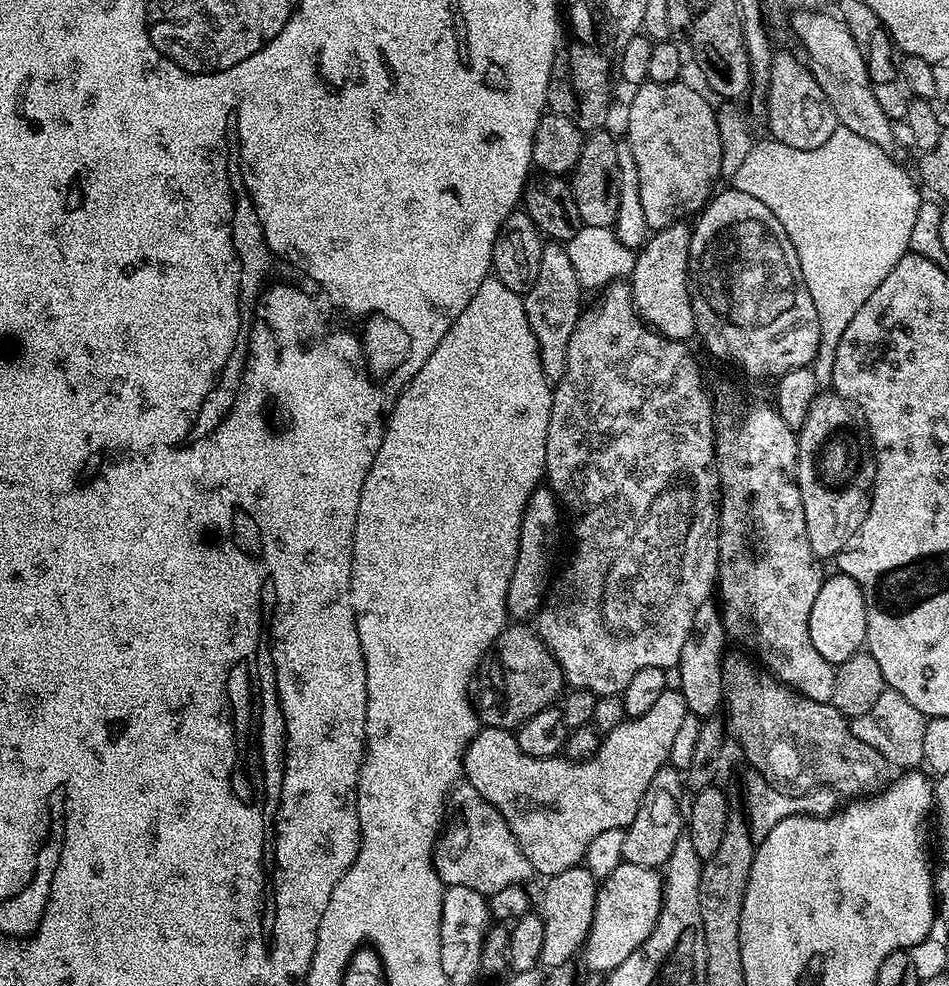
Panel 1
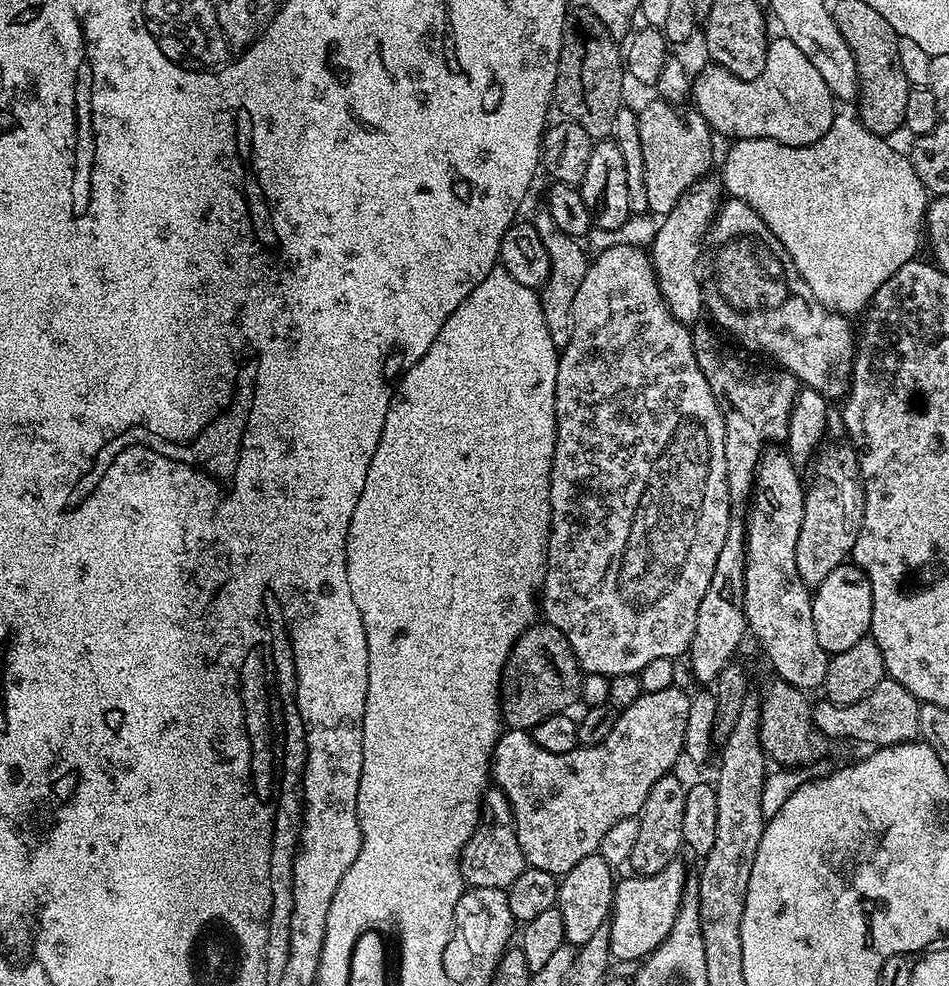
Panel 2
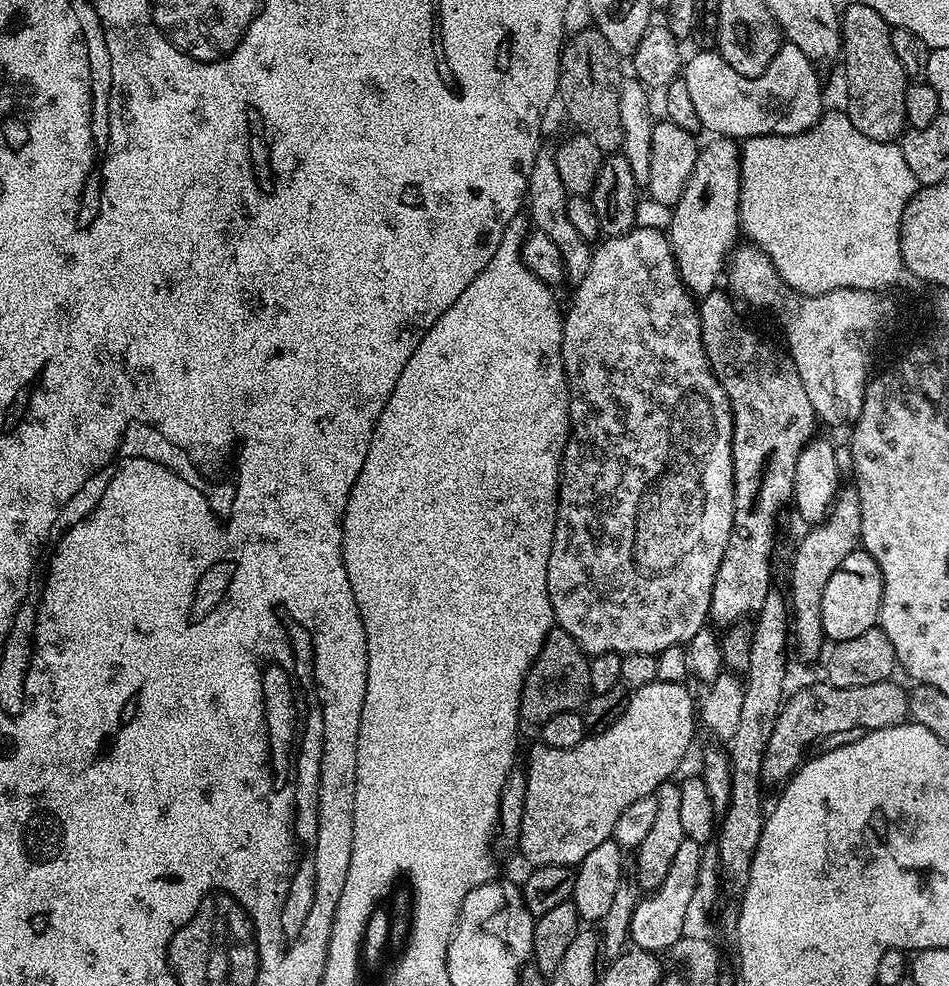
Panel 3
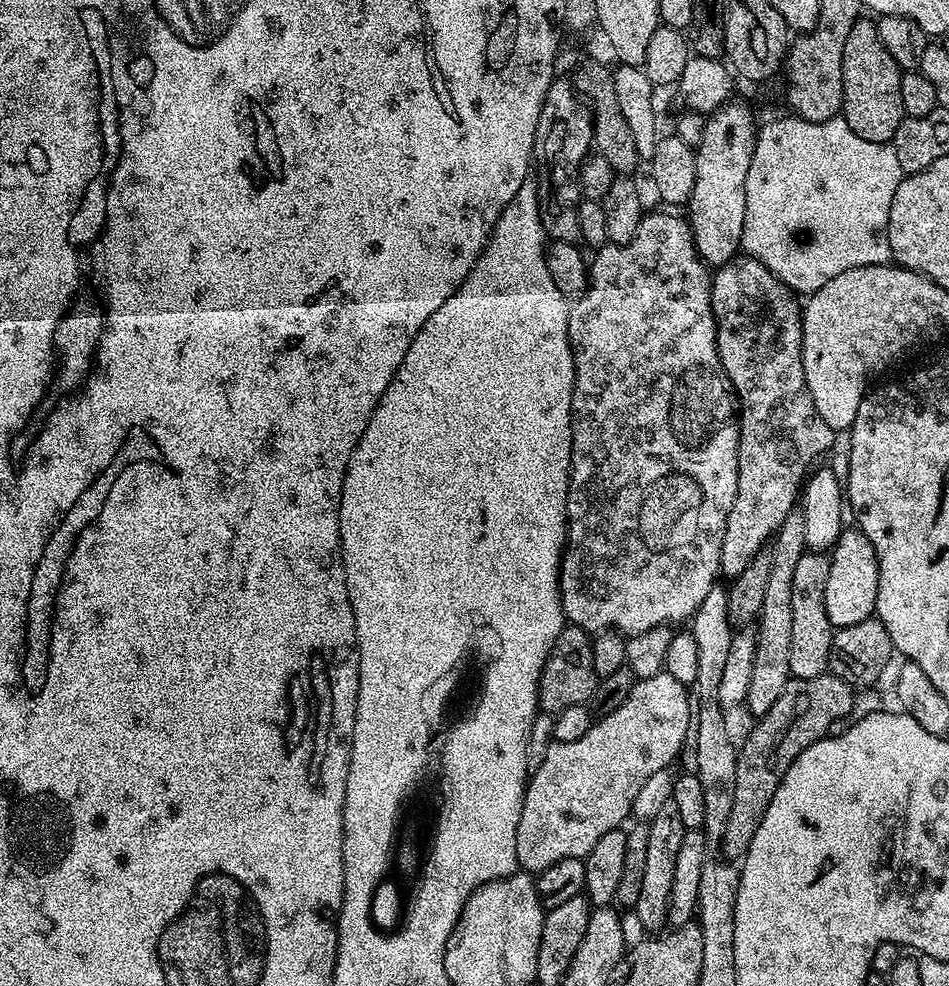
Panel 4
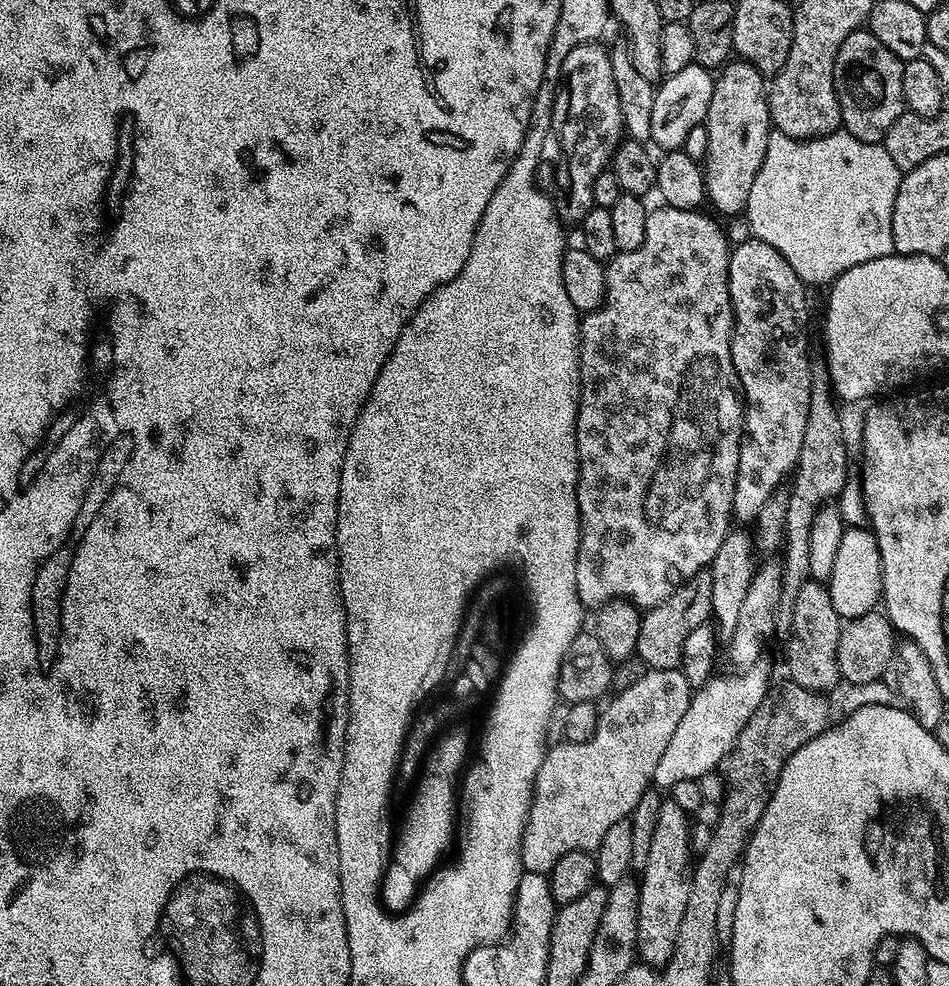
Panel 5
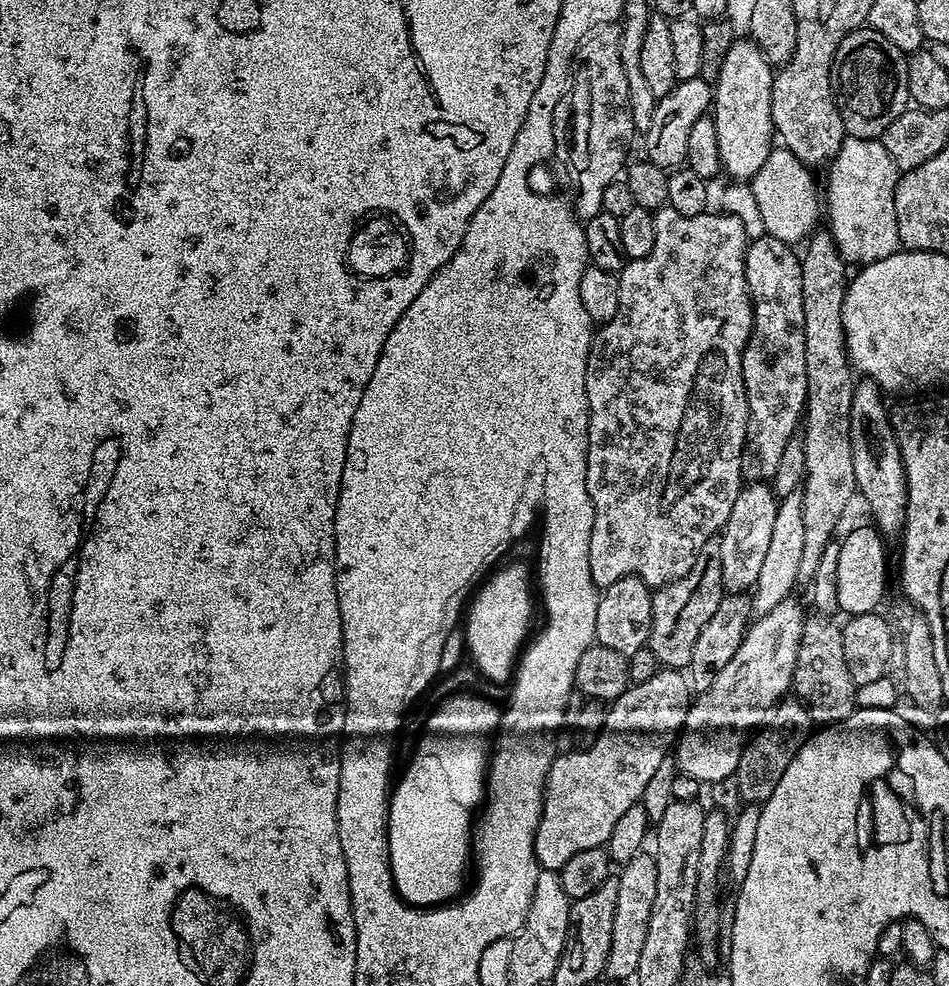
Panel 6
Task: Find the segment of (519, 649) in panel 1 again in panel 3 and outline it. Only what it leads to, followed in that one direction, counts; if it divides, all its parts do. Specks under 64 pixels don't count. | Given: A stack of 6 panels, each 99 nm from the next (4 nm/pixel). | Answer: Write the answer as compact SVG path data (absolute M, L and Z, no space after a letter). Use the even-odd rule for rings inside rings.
M559 626L553 627L544 639L539 654L534 658L520 691L520 718L525 725L538 726L554 714L580 712L588 703L590 686L589 657Z

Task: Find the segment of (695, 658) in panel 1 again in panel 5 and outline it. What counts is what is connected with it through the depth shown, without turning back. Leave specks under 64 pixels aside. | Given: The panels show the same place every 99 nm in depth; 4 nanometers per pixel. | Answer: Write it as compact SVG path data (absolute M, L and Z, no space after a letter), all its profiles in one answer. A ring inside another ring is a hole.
M747 238L740 245L733 247L728 253L728 285L730 286L730 302L732 303L732 315L734 323L732 326L732 337L730 338L730 358L734 362L736 379L739 391L742 393L744 409L744 427L740 433L740 449L738 450L738 466L736 467L736 485L734 486L734 502L732 503L732 515L737 521L755 521L756 515L770 494L778 490L791 477L796 470L798 456L802 454L802 438L806 438L806 418L810 414L810 386L812 385L813 361L808 360L808 292L804 281L794 274L790 262L774 250L774 246L755 238Z

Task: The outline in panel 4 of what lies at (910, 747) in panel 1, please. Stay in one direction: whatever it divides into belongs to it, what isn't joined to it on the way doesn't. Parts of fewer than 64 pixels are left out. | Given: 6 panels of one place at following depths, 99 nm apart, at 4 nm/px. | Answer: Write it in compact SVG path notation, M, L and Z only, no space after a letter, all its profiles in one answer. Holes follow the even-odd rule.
M831 674L801 680L793 678L786 690L782 690L778 702L755 721L752 733L738 748L734 804L726 821L722 845L723 855L729 861L739 861L748 853L754 833L762 826L762 818L766 818L766 806L770 806L770 798L774 798L774 790L778 790L794 758L798 758L806 746L829 735L833 731L832 724L847 721L853 715L852 692L853 685Z

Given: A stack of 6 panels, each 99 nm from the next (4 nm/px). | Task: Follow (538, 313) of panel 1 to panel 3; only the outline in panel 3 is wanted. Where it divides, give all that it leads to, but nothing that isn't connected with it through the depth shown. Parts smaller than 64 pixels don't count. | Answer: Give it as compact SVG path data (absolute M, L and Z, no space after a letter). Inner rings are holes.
M542 150L534 158L534 166L528 175L528 191L526 193L526 212L534 225L535 231L548 235L558 246L564 259L564 275L569 285L575 286L586 278L586 270L590 270L590 258L593 245L574 230L570 218L566 218L566 206L569 194L562 186L562 178L558 178L556 157L551 151Z

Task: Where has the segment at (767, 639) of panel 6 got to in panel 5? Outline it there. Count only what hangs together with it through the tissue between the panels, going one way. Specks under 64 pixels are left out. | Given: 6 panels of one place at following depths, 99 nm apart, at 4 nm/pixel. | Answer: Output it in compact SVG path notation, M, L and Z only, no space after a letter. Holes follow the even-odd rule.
M759 662L749 668L733 671L733 676L713 675L708 683L693 691L690 706L686 714L682 714L682 722L678 722L666 751L662 758L658 758L658 766L654 766L652 784L657 789L671 790L674 782L703 781L707 772L725 763L728 753L736 745L738 734L742 734L742 726L750 722L750 714L758 710L769 690L765 664Z

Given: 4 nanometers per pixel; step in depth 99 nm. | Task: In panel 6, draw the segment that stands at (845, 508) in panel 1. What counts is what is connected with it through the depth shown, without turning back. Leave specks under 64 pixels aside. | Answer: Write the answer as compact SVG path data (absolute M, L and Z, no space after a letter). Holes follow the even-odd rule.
M812 614L805 619L791 687L800 703L808 708L813 721L820 726L845 720L858 707L858 685L850 678L850 670L846 670L846 654L842 654L841 625L832 619L828 614Z

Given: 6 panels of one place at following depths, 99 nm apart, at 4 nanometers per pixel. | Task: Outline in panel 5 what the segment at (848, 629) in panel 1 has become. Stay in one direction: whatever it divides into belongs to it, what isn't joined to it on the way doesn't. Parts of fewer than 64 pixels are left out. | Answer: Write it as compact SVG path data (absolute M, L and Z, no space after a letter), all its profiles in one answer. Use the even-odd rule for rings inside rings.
M845 527L842 543L838 546L838 554L834 558L834 570L826 581L830 602L834 610L838 610L841 621L853 620L867 612L877 611L884 591L882 578L882 558L878 550L876 535L871 527Z

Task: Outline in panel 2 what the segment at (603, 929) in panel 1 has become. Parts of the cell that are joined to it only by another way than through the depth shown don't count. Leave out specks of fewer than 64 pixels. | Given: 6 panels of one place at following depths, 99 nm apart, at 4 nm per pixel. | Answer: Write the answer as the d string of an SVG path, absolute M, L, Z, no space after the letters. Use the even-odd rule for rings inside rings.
M680 858L672 860L670 866L666 866L666 870L658 870L658 874L628 874L624 881L621 879L617 883L612 893L612 915L606 925L610 930L613 961L639 962L668 937L670 926L674 926L674 918L678 916L684 886L690 880L682 861Z

